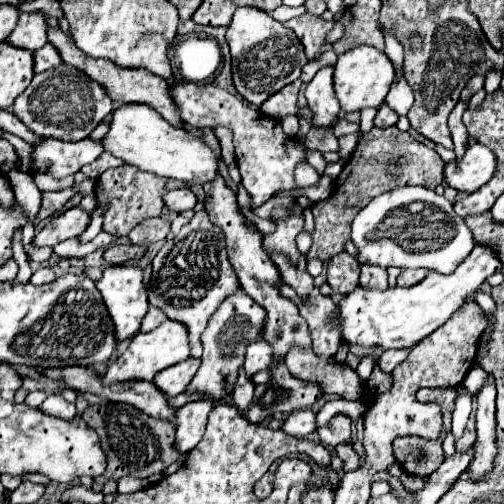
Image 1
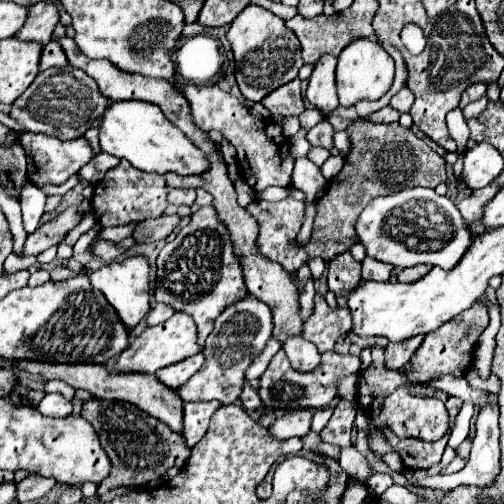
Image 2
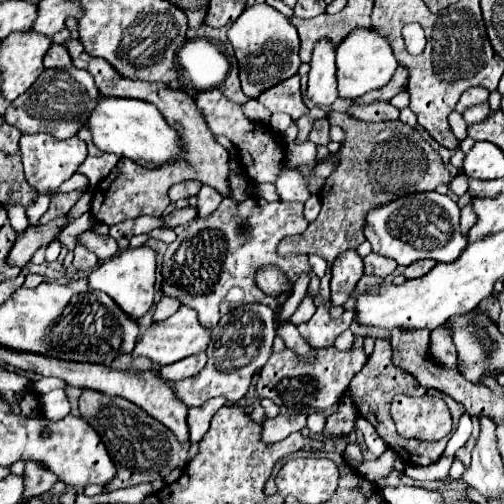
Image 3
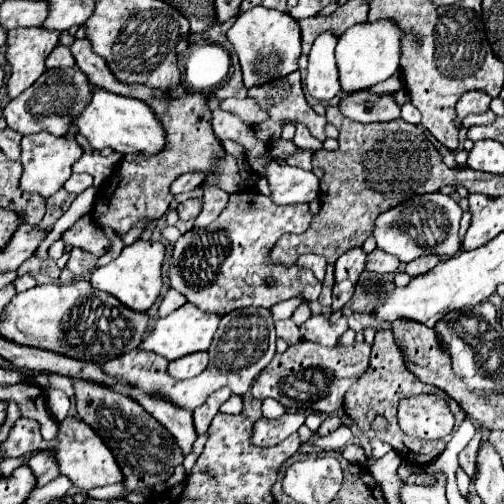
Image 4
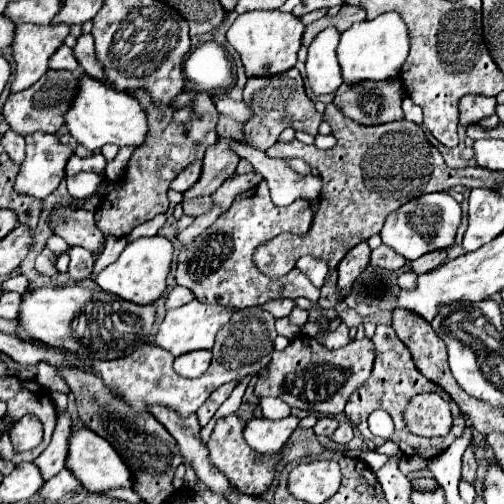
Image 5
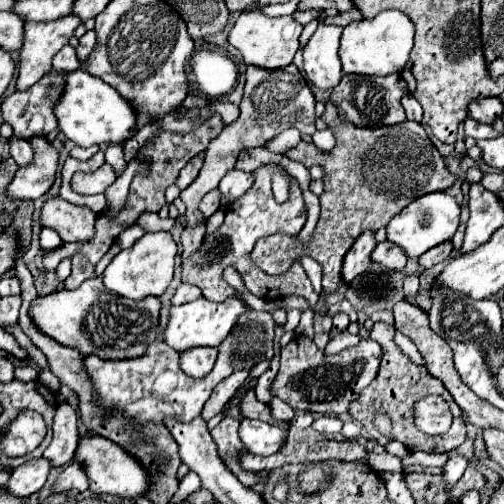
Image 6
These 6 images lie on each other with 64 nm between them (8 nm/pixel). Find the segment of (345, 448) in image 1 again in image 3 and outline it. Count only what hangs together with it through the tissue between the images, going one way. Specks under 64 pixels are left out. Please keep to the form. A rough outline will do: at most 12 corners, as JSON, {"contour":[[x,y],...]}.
{"contour":[[388,448],[376,460],[364,460],[362,464],[344,462],[368,480],[384,480],[396,462],[396,454]]}

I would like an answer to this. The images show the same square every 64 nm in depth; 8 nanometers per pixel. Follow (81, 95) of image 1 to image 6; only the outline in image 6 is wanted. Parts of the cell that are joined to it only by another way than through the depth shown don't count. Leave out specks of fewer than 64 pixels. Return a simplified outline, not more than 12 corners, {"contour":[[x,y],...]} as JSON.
{"contour":[[62,72],[6,96],[2,118],[14,136],[50,134]]}

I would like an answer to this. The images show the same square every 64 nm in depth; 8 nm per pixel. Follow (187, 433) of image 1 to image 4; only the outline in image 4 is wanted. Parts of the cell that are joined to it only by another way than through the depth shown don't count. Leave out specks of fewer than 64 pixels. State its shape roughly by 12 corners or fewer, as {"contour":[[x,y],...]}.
{"contour":[[220,388],[194,410],[194,426],[204,434],[230,398],[230,388]]}

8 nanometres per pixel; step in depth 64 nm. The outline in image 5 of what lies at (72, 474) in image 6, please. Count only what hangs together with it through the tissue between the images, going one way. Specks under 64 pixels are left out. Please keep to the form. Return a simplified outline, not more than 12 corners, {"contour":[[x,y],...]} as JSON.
{"contour":[[66,468],[40,488],[46,502],[56,502],[84,486]]}

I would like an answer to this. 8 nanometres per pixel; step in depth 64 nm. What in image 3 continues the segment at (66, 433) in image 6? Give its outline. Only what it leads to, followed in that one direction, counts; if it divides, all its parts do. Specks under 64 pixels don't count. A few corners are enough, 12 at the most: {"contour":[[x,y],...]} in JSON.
{"contour":[[28,462],[24,500],[40,496],[58,480],[44,464]]}

